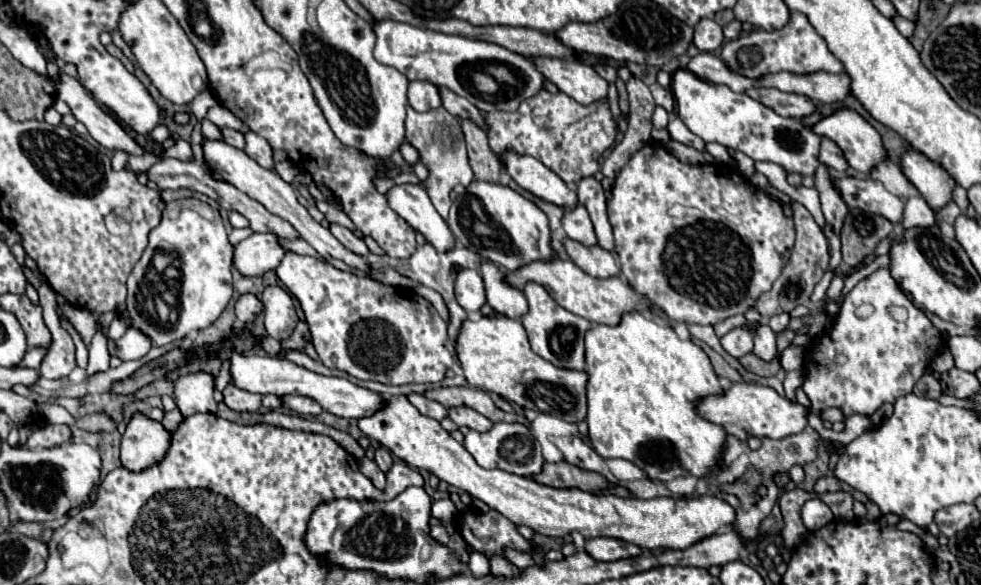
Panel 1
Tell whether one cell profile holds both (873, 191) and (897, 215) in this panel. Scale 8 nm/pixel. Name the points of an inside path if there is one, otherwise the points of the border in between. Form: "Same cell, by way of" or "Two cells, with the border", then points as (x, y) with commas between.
Same cell, by way of (886, 201)

